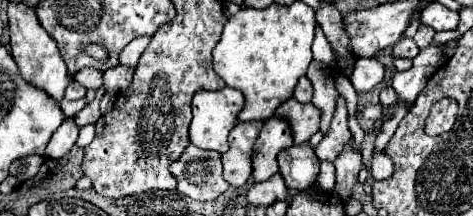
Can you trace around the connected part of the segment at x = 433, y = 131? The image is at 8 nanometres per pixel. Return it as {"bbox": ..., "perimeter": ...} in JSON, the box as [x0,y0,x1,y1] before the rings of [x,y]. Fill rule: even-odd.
{"bbox":[425,98,457,137],"perimeter":[[[443,98],[436,102],[425,121],[425,133],[435,137],[449,131],[455,123],[455,113],[457,113],[457,103],[453,99]]]}

